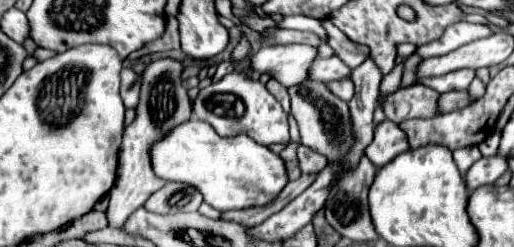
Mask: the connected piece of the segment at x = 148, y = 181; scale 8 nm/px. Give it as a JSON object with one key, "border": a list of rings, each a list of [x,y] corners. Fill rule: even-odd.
{"border":[[[158,59],[150,63],[142,75],[142,93],[140,103],[136,107],[136,119],[132,125],[124,129],[124,141],[120,147],[120,165],[118,165],[118,179],[110,191],[110,207],[106,211],[108,227],[122,229],[128,217],[140,209],[148,197],[158,191],[164,181],[158,179],[152,171],[150,163],[150,147],[162,139],[170,129],[184,123],[192,115],[192,103],[188,99],[188,91],[182,87],[182,63],[174,59]]]}

